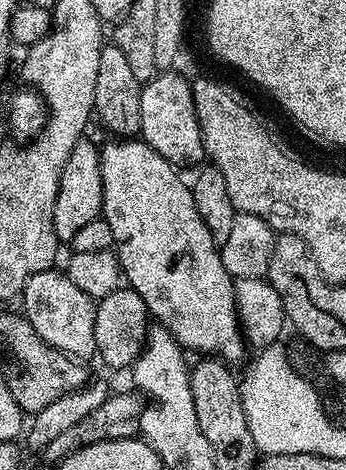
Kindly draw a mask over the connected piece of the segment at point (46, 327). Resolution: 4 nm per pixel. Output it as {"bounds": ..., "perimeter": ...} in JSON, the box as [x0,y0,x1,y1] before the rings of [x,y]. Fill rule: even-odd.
{"bounds":[20,270,95,358],"perimeter":[[[62,270],[32,274],[20,297],[21,311],[36,334],[48,346],[75,358],[93,357],[95,300],[82,290]]]}

